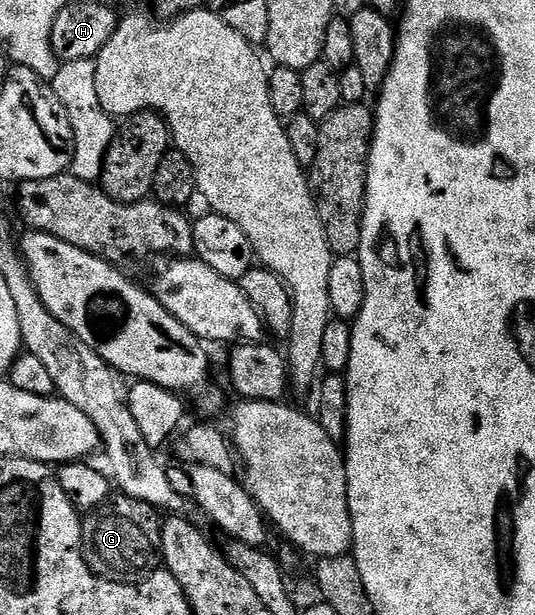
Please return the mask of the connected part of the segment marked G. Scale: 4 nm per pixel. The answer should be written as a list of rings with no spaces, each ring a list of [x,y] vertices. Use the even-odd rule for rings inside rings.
[[[114,495],[84,517],[81,525],[81,554],[96,576],[116,584],[136,584],[149,573],[158,571],[162,563],[162,523],[158,509],[147,502]]]

